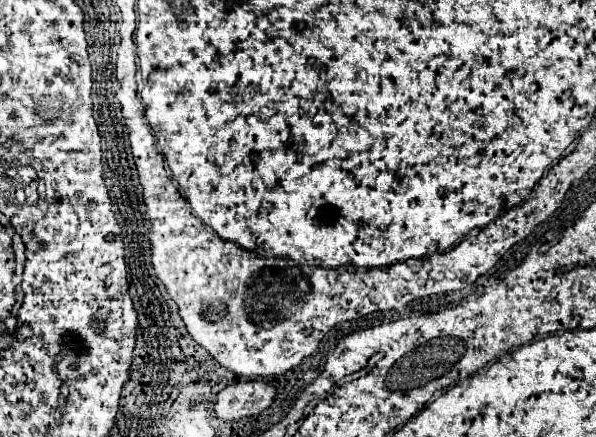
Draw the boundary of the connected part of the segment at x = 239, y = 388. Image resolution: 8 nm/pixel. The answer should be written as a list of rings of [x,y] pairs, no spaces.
[[[245,381],[225,387],[217,395],[215,413],[221,421],[233,421],[265,411],[275,397],[275,389],[263,381]]]

